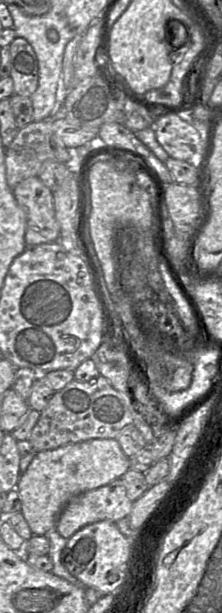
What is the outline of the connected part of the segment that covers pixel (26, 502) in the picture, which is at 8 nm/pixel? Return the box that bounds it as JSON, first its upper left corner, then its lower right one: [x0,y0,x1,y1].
[16,439,129,534]

